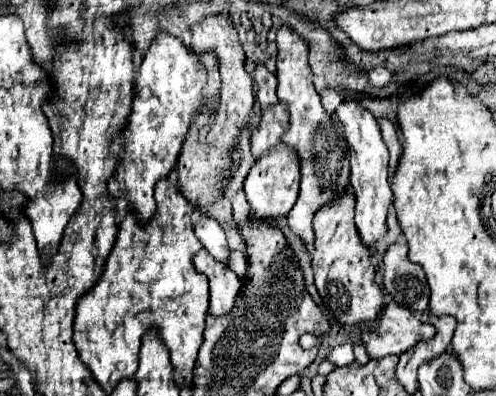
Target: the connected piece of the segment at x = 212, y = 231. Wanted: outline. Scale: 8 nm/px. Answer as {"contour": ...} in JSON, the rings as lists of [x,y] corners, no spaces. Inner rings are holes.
{"contour":[[[200,215],[196,225],[194,225],[194,235],[200,239],[200,243],[208,249],[208,253],[226,263],[228,255],[230,255],[230,247],[226,243],[226,237],[224,237],[224,229],[220,227],[220,223],[208,215]]]}

